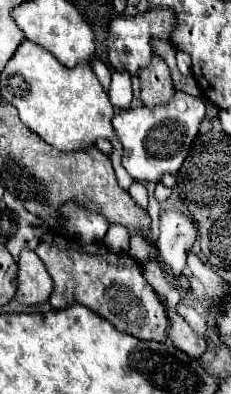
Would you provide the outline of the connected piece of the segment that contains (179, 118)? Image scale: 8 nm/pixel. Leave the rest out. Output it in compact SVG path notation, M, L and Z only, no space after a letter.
M174 92L172 100L154 108L128 108L116 112L112 124L124 146L122 164L138 182L160 182L162 174L176 174L190 152L192 140L198 136L200 122L206 116L206 100L186 92Z

